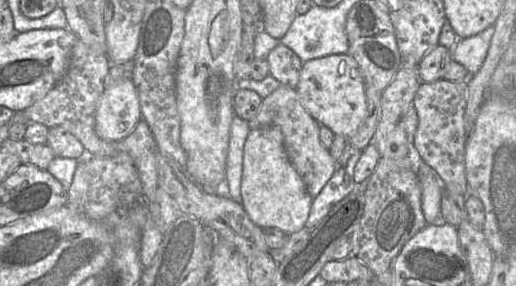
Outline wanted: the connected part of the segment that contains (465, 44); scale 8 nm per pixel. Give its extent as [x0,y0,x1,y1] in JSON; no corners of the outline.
[449,26,495,75]

